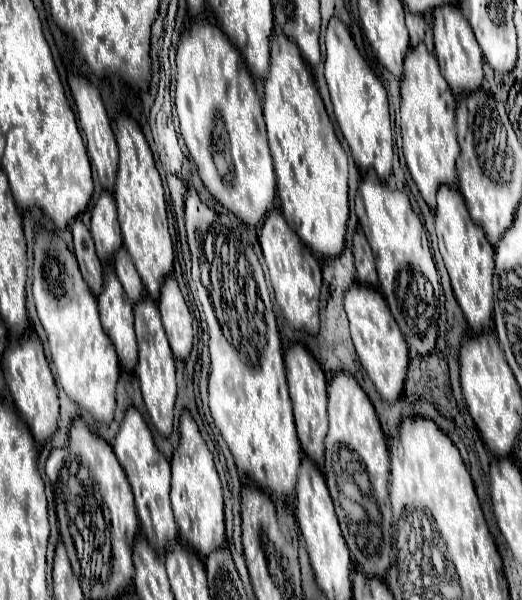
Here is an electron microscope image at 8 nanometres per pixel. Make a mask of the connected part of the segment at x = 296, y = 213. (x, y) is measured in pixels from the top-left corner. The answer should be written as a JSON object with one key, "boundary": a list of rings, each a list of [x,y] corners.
{"boundary":[[[285,35],[271,39],[271,67],[265,79],[263,117],[267,125],[267,137],[277,177],[277,195],[281,201],[281,213],[289,227],[299,235],[301,243],[321,257],[335,257],[345,247],[345,231],[349,221],[349,195],[347,195],[347,155],[335,135],[325,105],[313,83],[309,67],[301,59],[297,45]]]}

